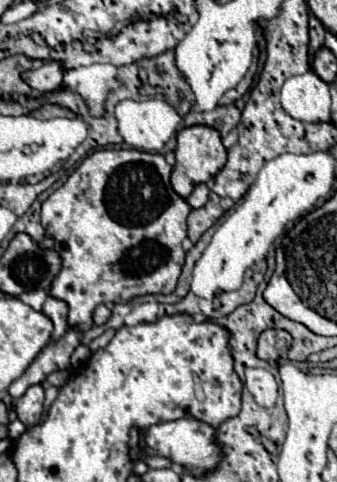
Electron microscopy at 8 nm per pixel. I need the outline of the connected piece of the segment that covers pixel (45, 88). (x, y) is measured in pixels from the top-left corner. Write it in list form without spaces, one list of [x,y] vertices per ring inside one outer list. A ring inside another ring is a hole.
[[[49,61],[49,63],[43,63],[41,67],[25,71],[23,81],[41,93],[51,93],[61,87],[63,75],[65,75],[65,69],[61,61]]]

